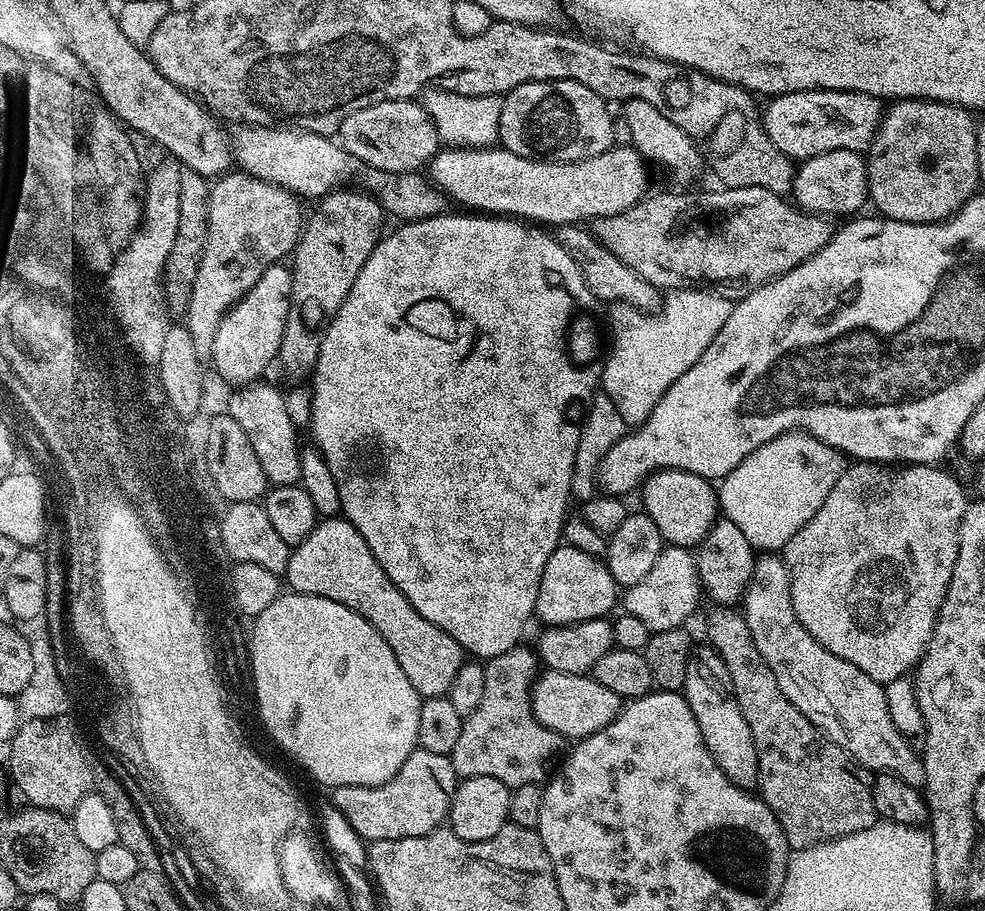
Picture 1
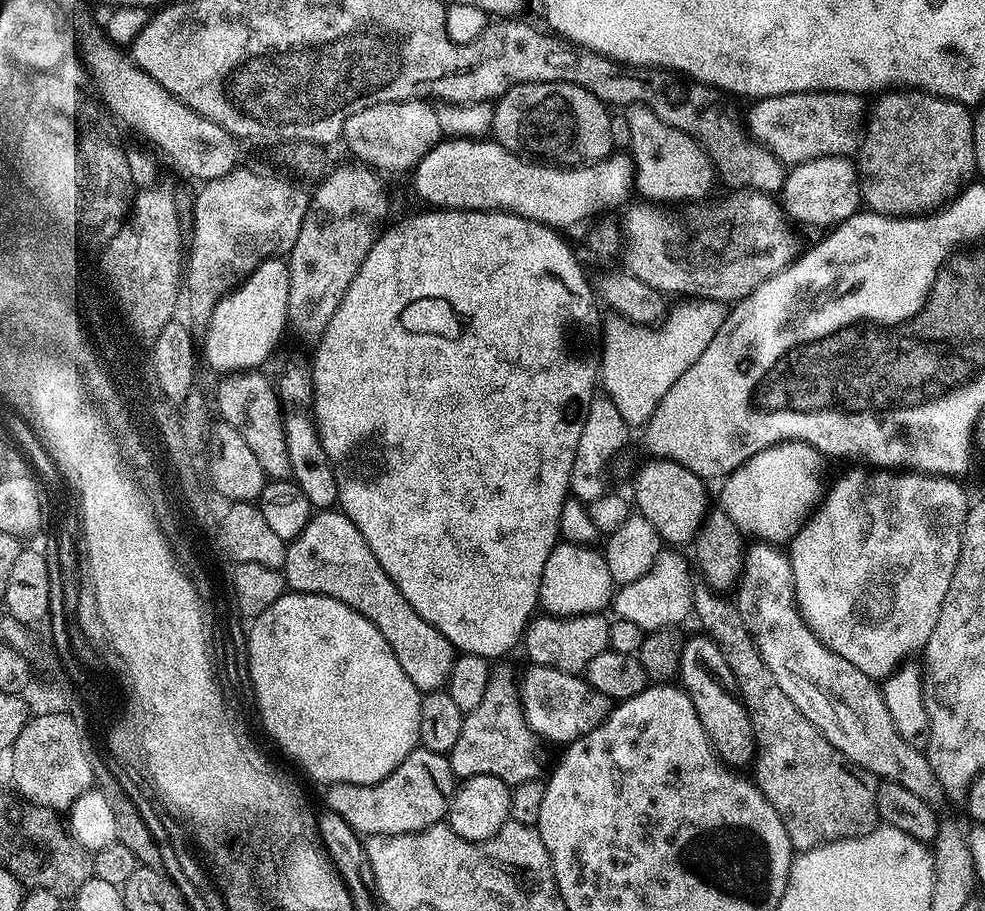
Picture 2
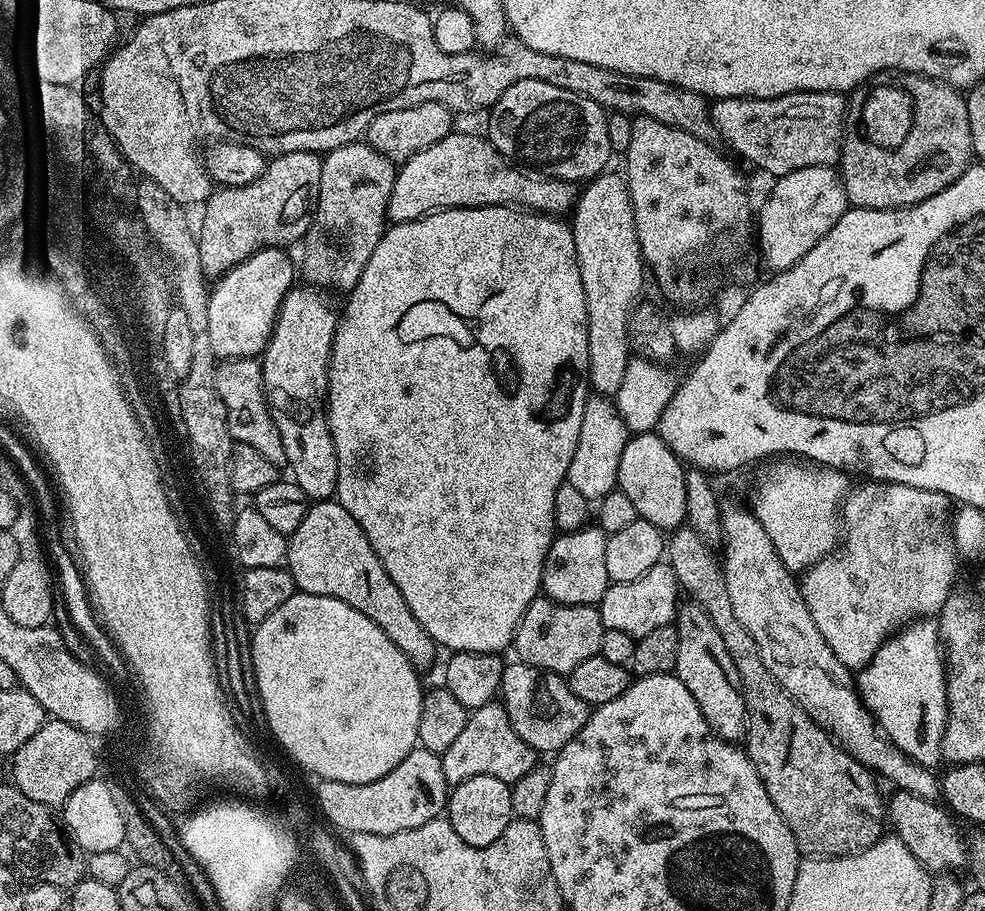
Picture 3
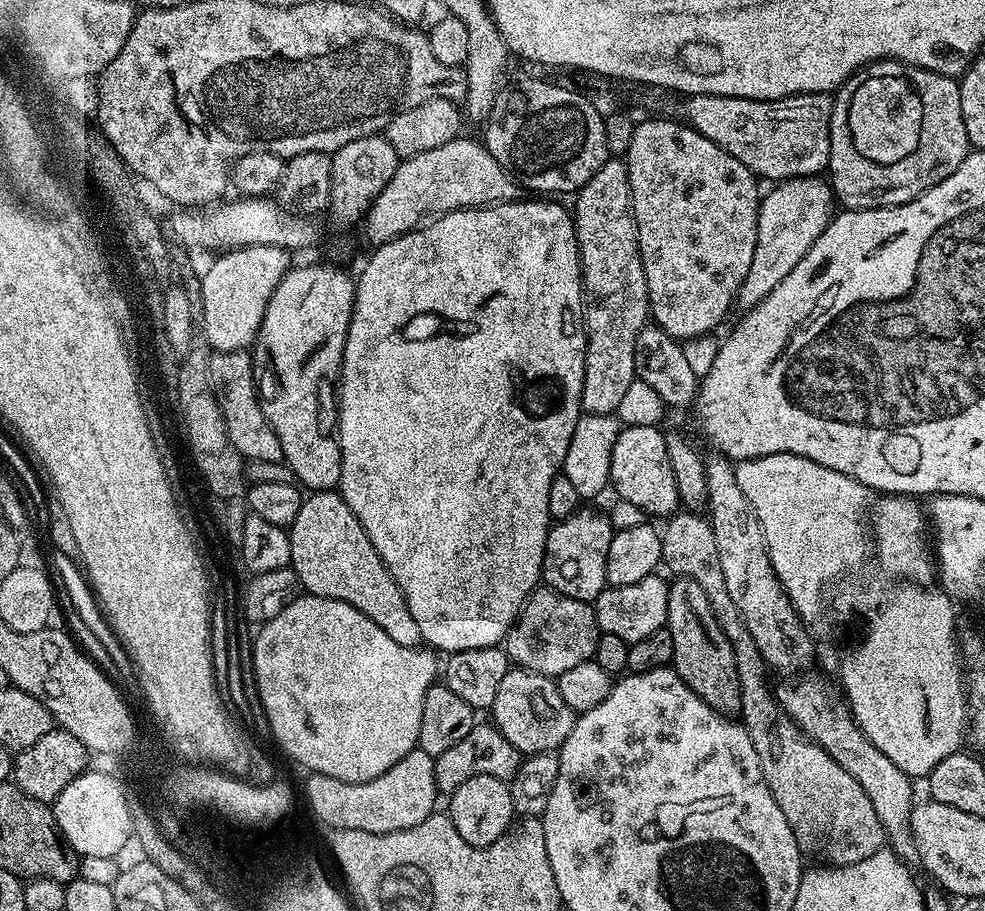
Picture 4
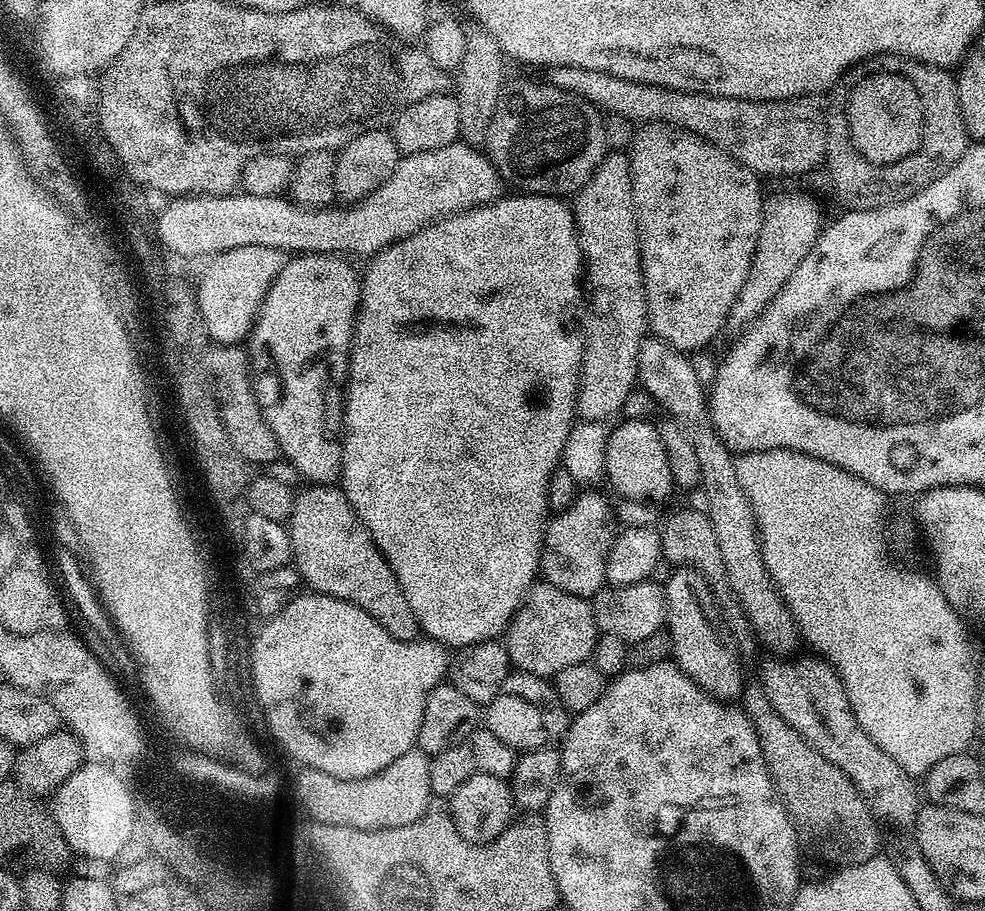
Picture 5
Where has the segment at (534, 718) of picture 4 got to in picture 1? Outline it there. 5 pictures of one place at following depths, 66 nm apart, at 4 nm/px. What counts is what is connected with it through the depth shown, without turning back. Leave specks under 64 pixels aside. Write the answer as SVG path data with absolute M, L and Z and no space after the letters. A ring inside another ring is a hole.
M541 671L531 689L532 713L536 721L554 730L565 741L579 742L590 734L602 730L612 723L622 707L622 697L614 690L606 690L591 674L562 674L561 672Z

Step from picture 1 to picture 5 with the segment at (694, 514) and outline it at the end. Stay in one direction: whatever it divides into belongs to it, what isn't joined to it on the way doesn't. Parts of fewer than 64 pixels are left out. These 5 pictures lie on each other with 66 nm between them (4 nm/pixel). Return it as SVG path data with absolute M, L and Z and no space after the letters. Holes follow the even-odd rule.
M628 418L611 429L606 446L605 470L606 480L612 483L617 497L625 500L643 500L657 502L664 500L674 492L670 462L666 458L666 446L662 446L659 427L644 418Z

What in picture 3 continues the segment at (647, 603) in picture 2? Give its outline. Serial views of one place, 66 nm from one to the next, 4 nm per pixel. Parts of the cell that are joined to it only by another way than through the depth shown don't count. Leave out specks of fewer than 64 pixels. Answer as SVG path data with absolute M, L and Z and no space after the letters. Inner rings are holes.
M661 562L650 566L650 570L646 570L642 578L634 578L634 582L609 583L598 607L605 628L622 630L633 638L639 638L662 626L672 624L676 619L681 600L682 589L676 580L672 565Z

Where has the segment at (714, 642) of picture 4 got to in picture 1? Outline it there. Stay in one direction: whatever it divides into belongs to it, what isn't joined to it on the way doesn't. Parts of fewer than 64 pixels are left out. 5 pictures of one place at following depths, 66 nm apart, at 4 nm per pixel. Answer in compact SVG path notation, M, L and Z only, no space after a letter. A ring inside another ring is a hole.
M710 646L703 647L693 647L692 655L688 657L683 698L690 706L690 714L694 714L694 722L698 722L698 730L702 730L702 742L706 742L706 750L710 750L714 762L718 762L722 774L726 774L726 778L740 788L755 789L760 775L754 734L750 734L750 726L746 718L742 718L736 697L728 689L730 681L724 673L720 655Z

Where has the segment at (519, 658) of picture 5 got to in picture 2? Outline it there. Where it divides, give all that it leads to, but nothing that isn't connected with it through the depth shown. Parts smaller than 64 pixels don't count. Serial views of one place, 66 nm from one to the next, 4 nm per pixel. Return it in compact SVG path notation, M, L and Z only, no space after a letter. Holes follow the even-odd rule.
M591 612L581 616L550 616L547 614L533 615L524 629L522 649L529 656L532 664L550 666L554 670L583 673L584 668L598 654L609 651L608 639L610 638L610 623L607 615Z

